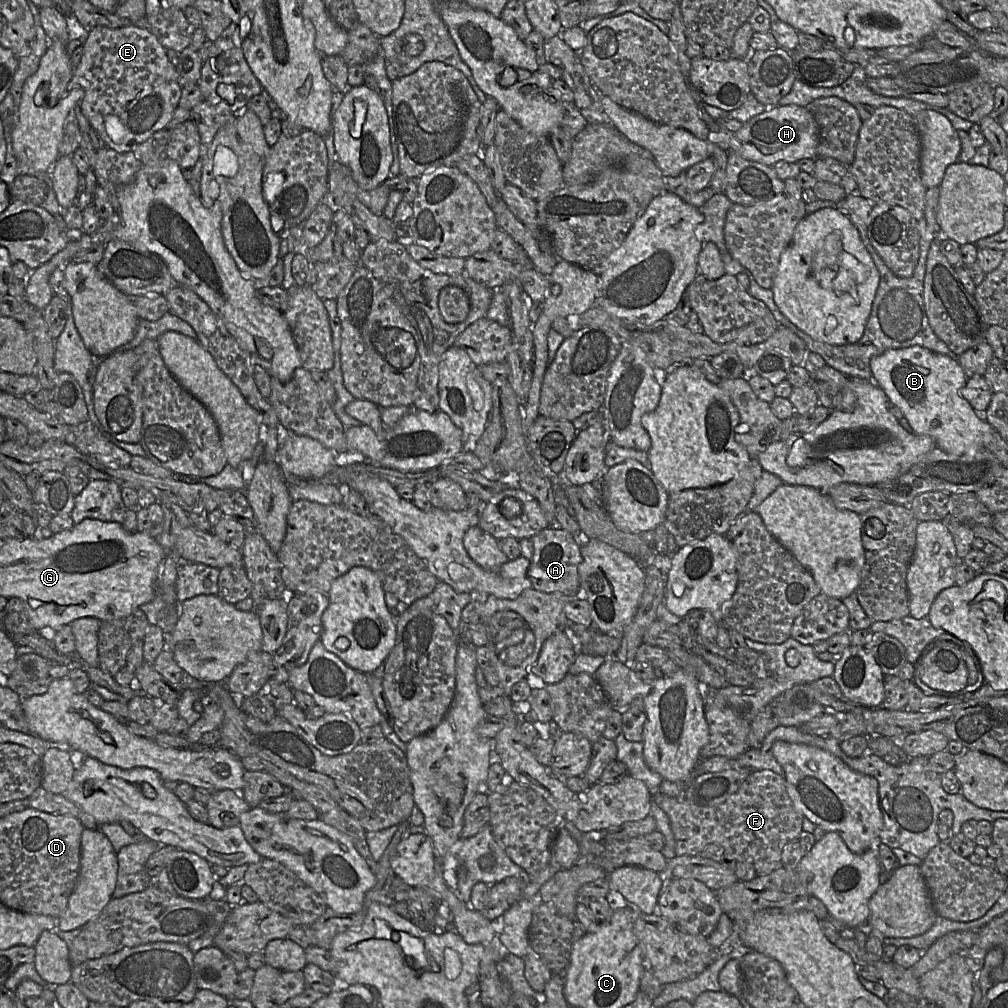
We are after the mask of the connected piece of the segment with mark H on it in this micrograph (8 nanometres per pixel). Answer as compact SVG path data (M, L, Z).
M799 105L768 107L765 112L744 123L734 135L739 143L738 154L740 156L767 166L773 166L778 161L796 163L804 158L815 160L818 157L819 128L817 122L813 114L806 107Z

